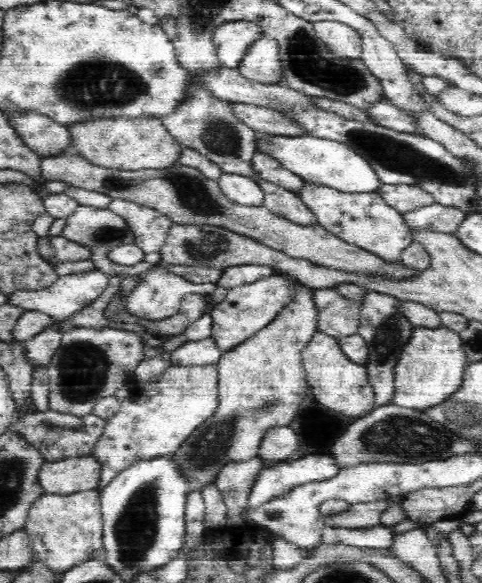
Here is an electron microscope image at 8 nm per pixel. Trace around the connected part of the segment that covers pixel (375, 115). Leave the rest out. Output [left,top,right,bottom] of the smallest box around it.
[363,100,423,134]

